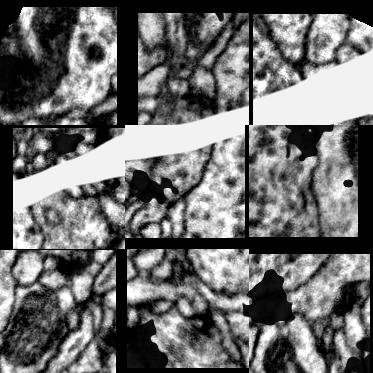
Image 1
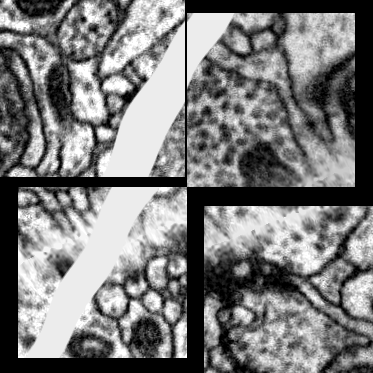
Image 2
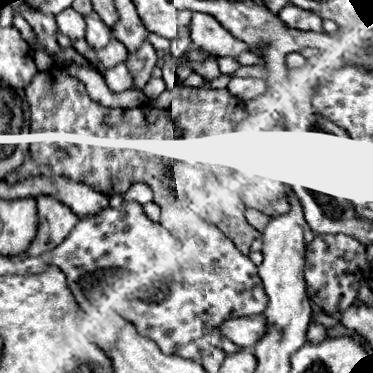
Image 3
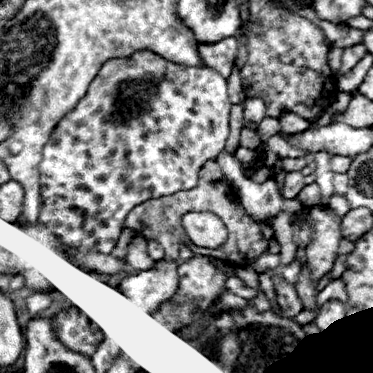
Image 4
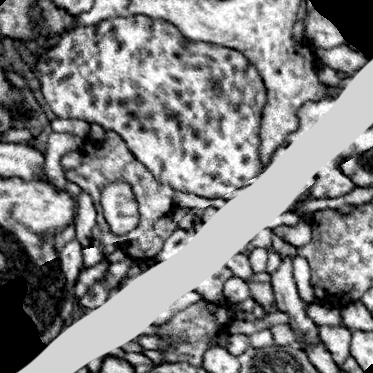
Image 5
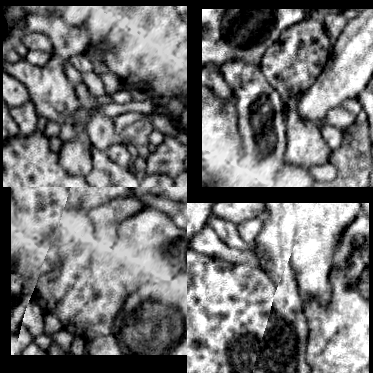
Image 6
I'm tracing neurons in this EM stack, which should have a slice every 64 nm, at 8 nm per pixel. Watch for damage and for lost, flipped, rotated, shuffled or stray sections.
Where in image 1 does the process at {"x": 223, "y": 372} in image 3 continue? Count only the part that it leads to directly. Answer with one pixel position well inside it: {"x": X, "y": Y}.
{"x": 371, "y": 31}

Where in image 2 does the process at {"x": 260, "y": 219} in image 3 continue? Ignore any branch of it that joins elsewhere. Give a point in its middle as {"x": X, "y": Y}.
{"x": 116, "y": 104}

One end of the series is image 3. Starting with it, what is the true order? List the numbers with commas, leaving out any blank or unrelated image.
3, 6, 2, 4, 5, 1

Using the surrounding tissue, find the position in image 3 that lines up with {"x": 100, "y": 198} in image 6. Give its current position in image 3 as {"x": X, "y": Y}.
{"x": 74, "y": 235}

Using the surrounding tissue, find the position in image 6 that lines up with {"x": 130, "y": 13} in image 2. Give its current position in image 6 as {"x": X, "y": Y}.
{"x": 342, "y": 45}

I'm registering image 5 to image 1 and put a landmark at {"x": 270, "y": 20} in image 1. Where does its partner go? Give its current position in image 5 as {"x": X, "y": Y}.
{"x": 39, "y": 38}

